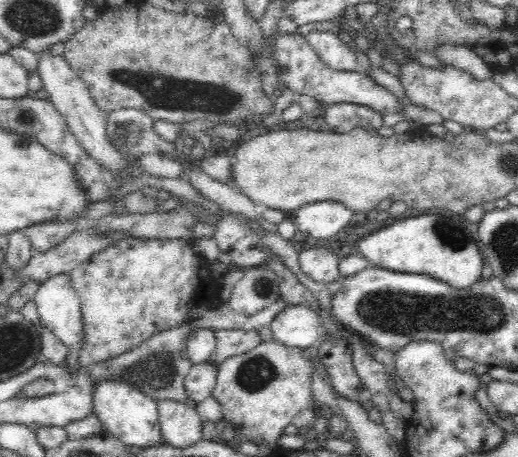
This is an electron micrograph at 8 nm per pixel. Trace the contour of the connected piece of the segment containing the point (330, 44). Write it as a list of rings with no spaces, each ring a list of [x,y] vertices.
[[[312,31],[305,38],[316,50],[318,57],[332,69],[356,72],[357,57],[354,55],[354,48],[344,45],[339,35],[328,31]]]

